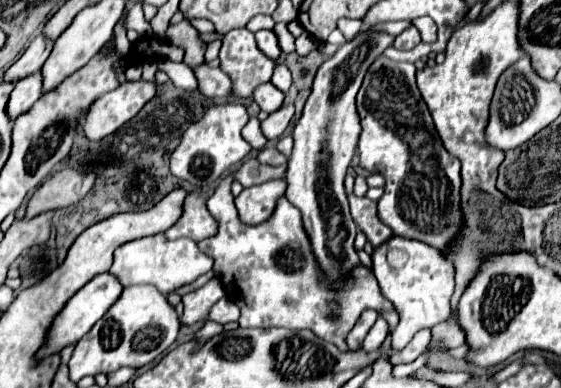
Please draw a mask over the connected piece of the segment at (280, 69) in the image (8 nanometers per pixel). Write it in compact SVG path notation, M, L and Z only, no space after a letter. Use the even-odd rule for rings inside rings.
M275 66L275 72L273 72L271 82L273 82L281 92L287 92L287 90L291 88L291 72L289 72L285 66Z

